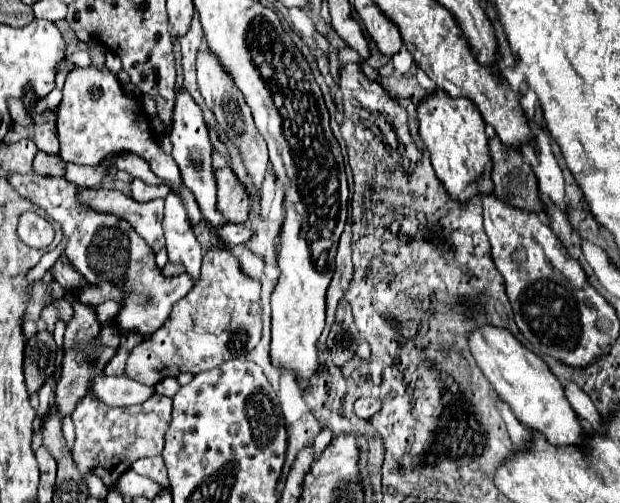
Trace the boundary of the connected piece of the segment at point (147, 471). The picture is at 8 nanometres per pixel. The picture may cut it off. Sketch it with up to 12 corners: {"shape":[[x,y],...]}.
{"shape":[[161,456],[139,458],[131,468],[159,484],[167,484]]}

